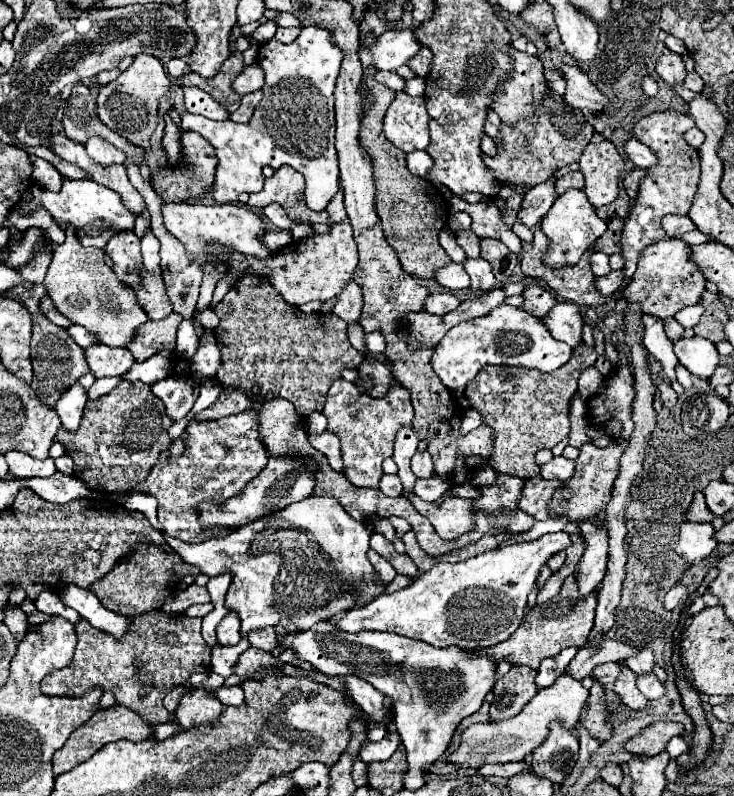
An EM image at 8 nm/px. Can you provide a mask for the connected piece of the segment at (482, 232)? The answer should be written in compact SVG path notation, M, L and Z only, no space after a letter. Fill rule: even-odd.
M453 196L449 200L449 208L451 212L463 210L471 216L473 224L471 230L479 236L479 238L495 238L501 240L511 252L521 254L523 252L523 242L519 240L519 236L513 234L513 230L503 222L501 210L495 206L495 202L479 202L479 204L467 204L465 200L461 200L459 196Z

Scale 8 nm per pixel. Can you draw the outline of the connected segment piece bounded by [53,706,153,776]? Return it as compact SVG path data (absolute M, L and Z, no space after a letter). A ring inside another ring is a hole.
M111 706L107 710L97 710L91 720L87 720L87 724L79 726L69 738L67 742L63 744L63 748L59 748L55 754L53 754L53 770L55 770L55 776L75 768L77 764L89 760L99 748L103 748L105 744L109 742L117 742L117 740L131 740L131 742L141 742L141 740L147 740L149 736L153 734L153 726L147 724L139 714L135 714L133 710L127 710L125 706Z

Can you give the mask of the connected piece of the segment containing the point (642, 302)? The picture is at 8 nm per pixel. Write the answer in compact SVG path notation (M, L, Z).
M665 238L655 244L649 244L641 252L637 272L631 278L631 284L625 286L623 296L629 302L639 304L643 314L653 314L661 320L673 318L681 308L697 304L705 292L707 278L703 276L703 272L699 272L699 266L689 260L689 254L691 246L679 238Z

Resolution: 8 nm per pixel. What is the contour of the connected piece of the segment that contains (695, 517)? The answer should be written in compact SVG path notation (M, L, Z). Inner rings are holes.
M695 492L695 500L689 508L689 514L687 514L687 520L689 522L713 522L717 516L707 508L705 504L705 496L703 492Z

